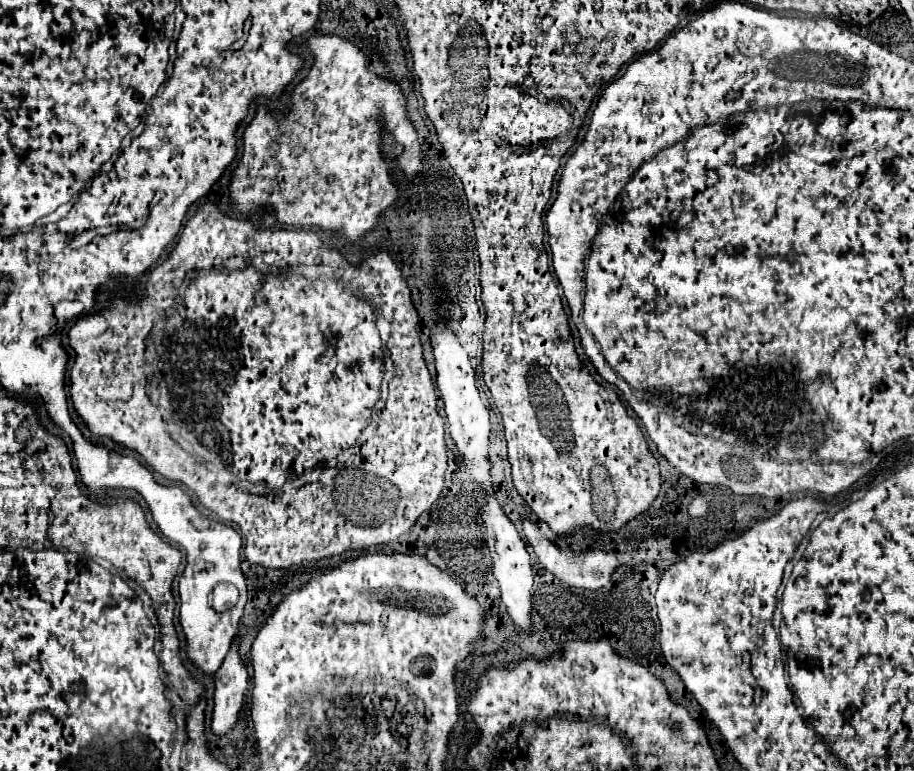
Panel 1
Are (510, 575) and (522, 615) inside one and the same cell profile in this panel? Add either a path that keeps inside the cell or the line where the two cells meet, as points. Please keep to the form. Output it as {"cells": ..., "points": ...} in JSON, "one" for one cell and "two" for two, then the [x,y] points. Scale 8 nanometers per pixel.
{"cells":"one","points":[[517,595]]}

